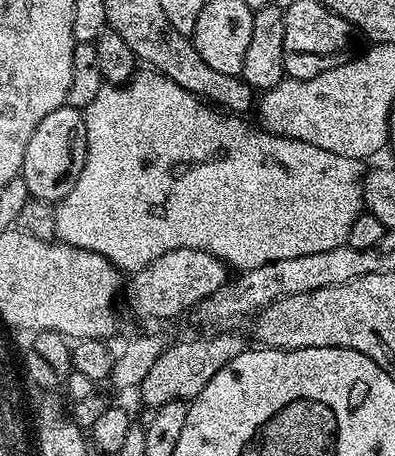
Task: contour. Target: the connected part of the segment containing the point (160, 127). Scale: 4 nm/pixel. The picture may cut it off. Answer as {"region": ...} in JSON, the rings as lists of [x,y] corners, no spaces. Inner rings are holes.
{"region":[[[139,71],[130,81],[121,85],[106,83],[97,91],[97,99],[82,110],[85,119],[85,135],[87,136],[87,154],[85,167],[81,167],[81,175],[77,183],[73,183],[73,191],[65,195],[55,205],[57,219],[56,238],[60,242],[72,245],[78,249],[88,249],[109,259],[120,271],[134,275],[141,269],[146,269],[149,263],[161,259],[169,251],[178,249],[200,249],[222,259],[224,265],[235,271],[246,271],[253,267],[261,267],[265,263],[273,263],[277,259],[293,259],[297,255],[317,255],[321,251],[329,251],[338,245],[346,245],[349,227],[353,227],[353,219],[364,208],[363,182],[361,180],[360,162],[348,157],[338,157],[329,151],[321,151],[313,147],[313,143],[298,141],[292,137],[279,137],[275,133],[260,131],[249,126],[235,115],[227,115],[216,111],[210,104],[201,103],[185,87],[173,83],[164,73],[154,71]]]}

